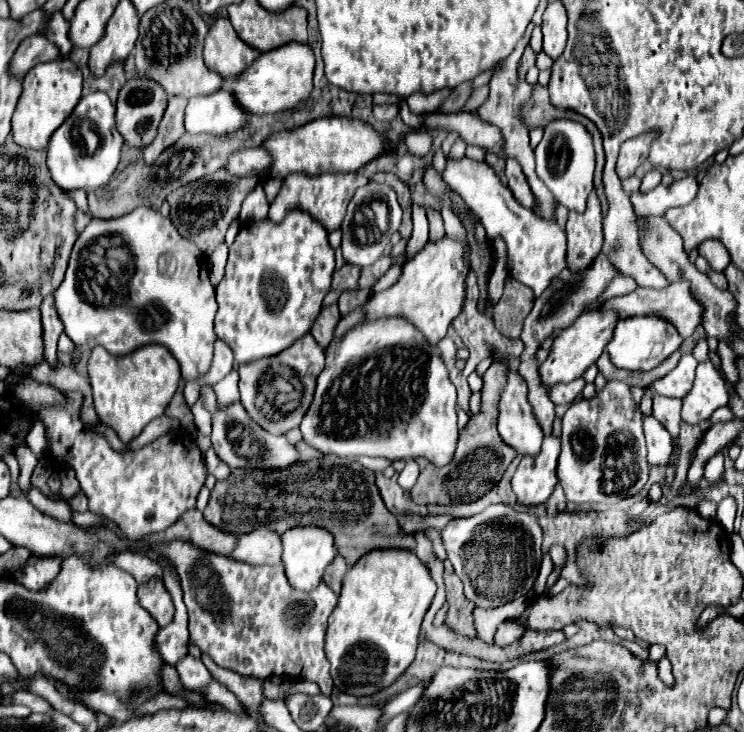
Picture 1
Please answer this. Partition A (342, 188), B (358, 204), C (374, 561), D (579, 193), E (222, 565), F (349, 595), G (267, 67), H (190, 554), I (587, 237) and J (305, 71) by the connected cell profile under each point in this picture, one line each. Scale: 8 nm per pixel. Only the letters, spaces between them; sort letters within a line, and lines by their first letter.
A
B
C F
D
E H
G J
I

